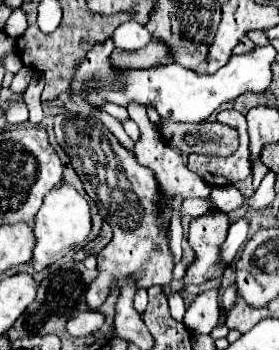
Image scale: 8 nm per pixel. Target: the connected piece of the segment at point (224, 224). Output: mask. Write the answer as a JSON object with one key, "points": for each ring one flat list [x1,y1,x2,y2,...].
{"points":[[217,209,191,219,189,223,189,247,197,253,195,261,189,265,187,275,181,281,171,283,171,291,181,291,183,287,197,283,203,285,211,279,223,277,227,263,221,261,221,245,229,231,229,215]]}

